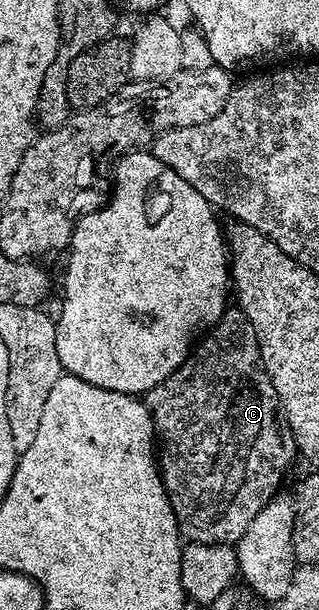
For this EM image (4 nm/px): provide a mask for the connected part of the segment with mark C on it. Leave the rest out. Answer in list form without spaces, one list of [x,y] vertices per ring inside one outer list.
[[[226,310],[219,323],[208,329],[204,339],[193,346],[188,358],[163,382],[159,382],[157,386],[147,392],[143,399],[152,415],[154,433],[159,447],[158,471],[161,474],[161,481],[164,482],[165,493],[171,494],[171,500],[175,506],[174,512],[177,512],[175,516],[177,528],[182,537],[186,541],[196,544],[228,544],[230,546],[236,544],[241,540],[247,526],[251,526],[251,522],[255,522],[255,516],[259,514],[259,510],[263,510],[263,506],[267,506],[270,498],[278,495],[280,488],[277,487],[284,482],[285,475],[288,474],[289,467],[293,464],[293,459],[298,459],[299,456],[297,443],[293,440],[293,431],[289,429],[289,425],[283,419],[281,404],[277,401],[273,383],[269,381],[269,375],[265,372],[262,352],[259,350],[259,342],[253,324],[245,317],[244,312]]]

